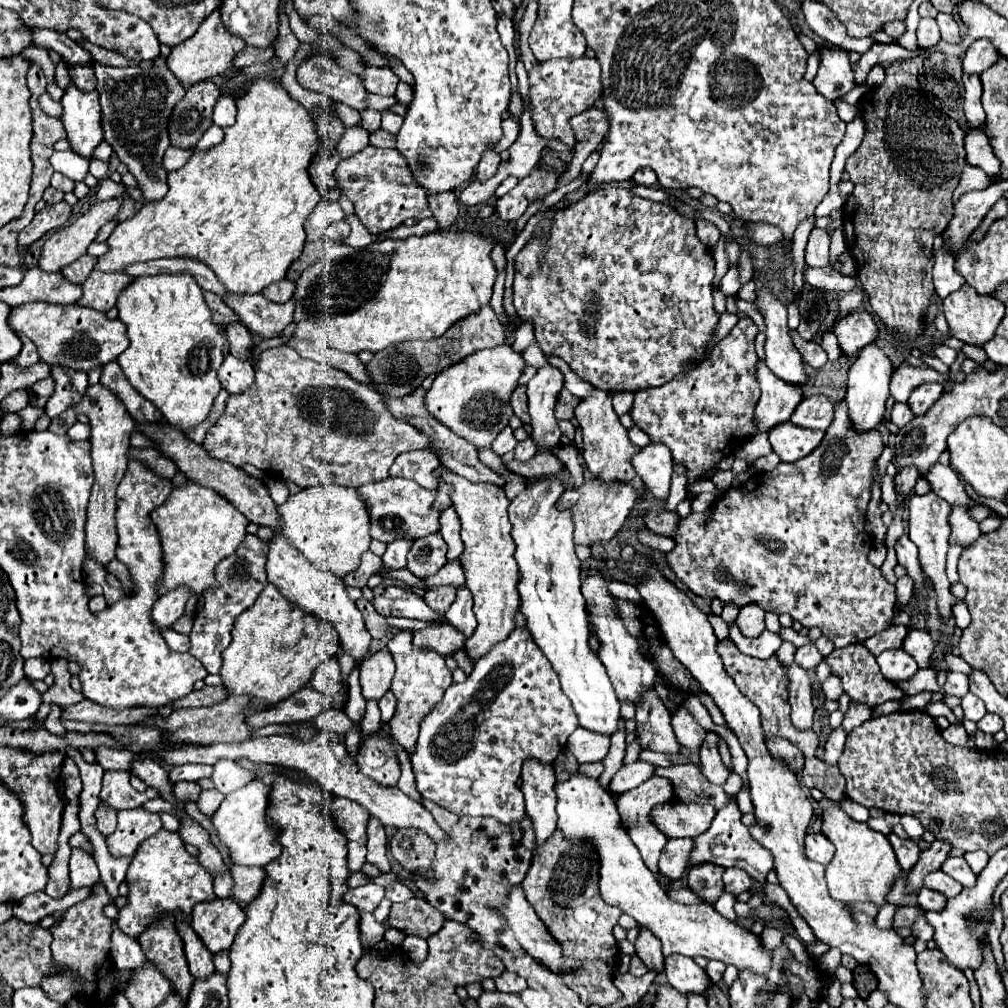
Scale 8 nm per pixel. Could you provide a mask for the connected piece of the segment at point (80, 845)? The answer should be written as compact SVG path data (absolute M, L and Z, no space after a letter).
M75 833L71 839L69 839L69 845L71 845L71 849L83 849L83 851L89 851L89 853L93 853L93 845L91 845L91 841L89 841L89 837L85 835L85 833Z

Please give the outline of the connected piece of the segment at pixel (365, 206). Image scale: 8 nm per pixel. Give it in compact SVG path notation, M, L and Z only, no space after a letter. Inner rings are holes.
M369 145L367 149L341 161L335 177L341 183L343 193L355 205L359 221L371 235L391 231L403 225L403 221L409 217L417 221L431 217L431 211L427 207L427 195L425 191L421 191L421 187L417 187L417 183L413 183L409 167L405 167L405 157L401 157L397 149L377 149Z

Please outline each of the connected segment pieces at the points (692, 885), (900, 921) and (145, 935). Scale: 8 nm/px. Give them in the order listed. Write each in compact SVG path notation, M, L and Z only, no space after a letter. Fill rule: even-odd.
M705 863L705 865L695 865L687 873L687 887L703 901L709 905L715 905L717 899L723 893L723 867Z
M899 907L893 917L893 929L911 927L913 921L917 919L917 915L919 915L919 909L915 909L915 907Z
M161 915L159 921L151 923L139 937L137 937L143 953L155 967L171 981L173 989L187 997L193 985L193 975L189 975L187 959L183 953L181 937L173 925L173 919Z

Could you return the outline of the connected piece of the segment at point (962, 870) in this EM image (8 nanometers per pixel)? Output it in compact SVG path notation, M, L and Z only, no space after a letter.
M947 857L941 865L941 871L947 873L949 877L953 877L955 881L959 881L963 887L973 887L977 875L971 871L971 867L967 865L967 861L963 857Z

